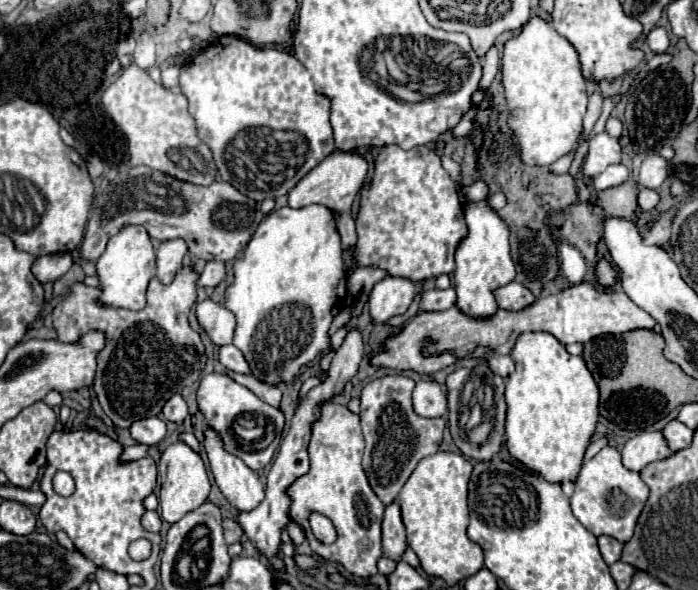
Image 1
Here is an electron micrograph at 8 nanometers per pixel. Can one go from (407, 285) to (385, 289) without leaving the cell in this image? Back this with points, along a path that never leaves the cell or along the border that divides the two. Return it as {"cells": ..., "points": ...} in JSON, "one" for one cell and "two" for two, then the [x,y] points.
{"cells":"one","points":[[396,284]]}

